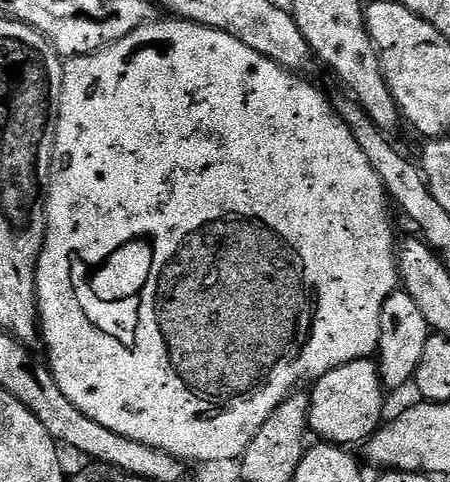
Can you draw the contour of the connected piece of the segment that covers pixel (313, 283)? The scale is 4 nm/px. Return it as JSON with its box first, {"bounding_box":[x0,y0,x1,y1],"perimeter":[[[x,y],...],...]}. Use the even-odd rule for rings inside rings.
{"bounding_box":[37,18,399,464],"perimeter":[[[161,18],[156,22],[144,24],[139,30],[127,34],[127,38],[115,42],[111,47],[104,48],[101,52],[92,52],[89,56],[75,56],[66,59],[61,73],[63,74],[61,97],[59,98],[57,118],[53,130],[53,161],[49,163],[49,179],[43,189],[45,197],[45,245],[41,247],[41,257],[37,263],[39,336],[42,341],[45,339],[45,352],[49,355],[48,371],[53,373],[59,390],[63,390],[63,394],[67,394],[69,401],[75,406],[79,406],[79,410],[83,414],[87,414],[87,418],[99,422],[99,426],[107,426],[107,430],[111,430],[115,434],[123,434],[123,438],[131,438],[135,442],[143,442],[147,446],[163,450],[182,462],[194,460],[197,464],[221,464],[224,460],[236,461],[245,453],[247,446],[251,446],[255,434],[259,434],[263,422],[267,422],[267,418],[276,408],[277,401],[289,397],[294,389],[300,385],[297,383],[305,375],[309,375],[310,381],[315,382],[320,376],[327,374],[333,368],[349,364],[352,360],[364,360],[370,355],[369,336],[365,333],[365,328],[372,329],[375,320],[372,315],[370,317],[361,316],[361,300],[368,304],[372,310],[378,309],[383,298],[389,295],[391,287],[396,285],[399,280],[399,264],[395,259],[395,240],[393,244],[393,220],[389,217],[391,201],[385,187],[379,182],[379,174],[375,174],[375,170],[371,170],[371,166],[367,162],[367,154],[363,154],[363,150],[359,150],[359,142],[355,142],[351,130],[341,121],[334,105],[325,101],[324,94],[315,85],[308,84],[305,78],[300,75],[291,73],[275,62],[263,58],[263,54],[259,54],[255,50],[251,50],[251,46],[239,42],[239,38],[235,38],[218,28],[208,28],[202,24],[180,18]],[[56,247],[62,248],[69,260],[53,256],[57,252]],[[117,328],[137,328],[137,336],[133,332],[121,332],[117,336],[117,344],[116,338],[113,337]],[[312,340],[314,346],[317,347],[317,364],[291,364],[288,366],[284,378],[273,376],[277,372],[277,360],[283,359],[285,352],[292,350],[293,344],[297,344],[299,351],[305,352]],[[116,348],[123,353],[121,360],[109,360]]]}

